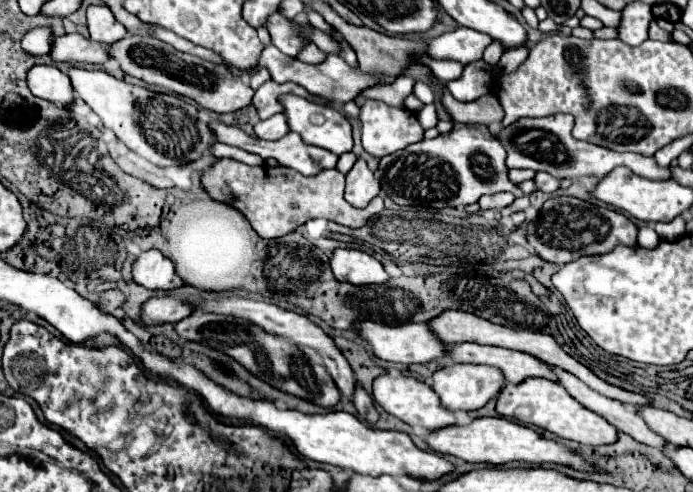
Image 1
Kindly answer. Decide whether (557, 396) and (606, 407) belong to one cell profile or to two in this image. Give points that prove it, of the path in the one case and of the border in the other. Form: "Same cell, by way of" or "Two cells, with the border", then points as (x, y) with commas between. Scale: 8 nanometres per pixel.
Two cells, with the border (557, 381), (584, 408), (588, 408), (588, 410), (595, 412), (598, 416), (602, 416), (606, 422), (617, 427), (619, 431)

